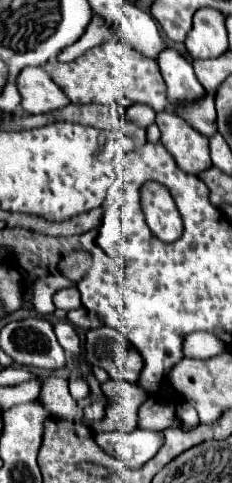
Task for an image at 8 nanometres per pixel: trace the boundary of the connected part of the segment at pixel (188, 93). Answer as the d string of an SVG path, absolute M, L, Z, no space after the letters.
M165 49L159 59L159 69L169 87L171 105L187 105L205 95L203 85L197 81L191 63L173 49Z

